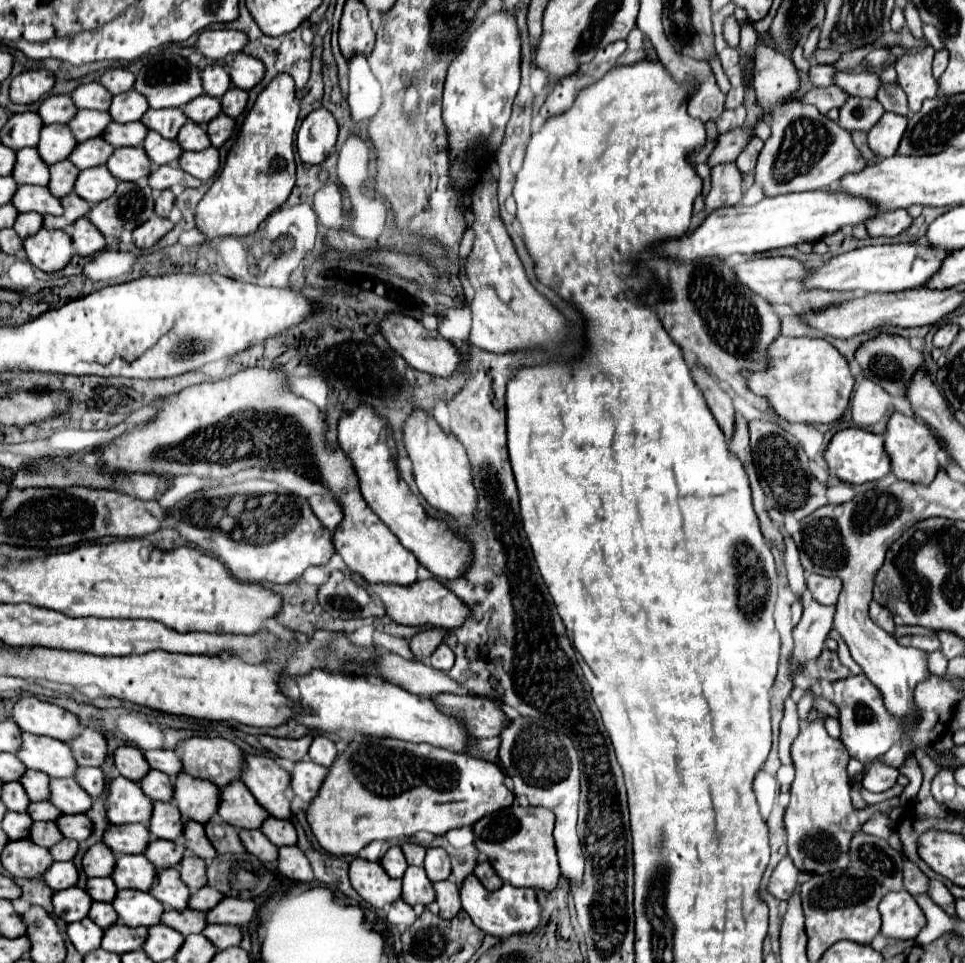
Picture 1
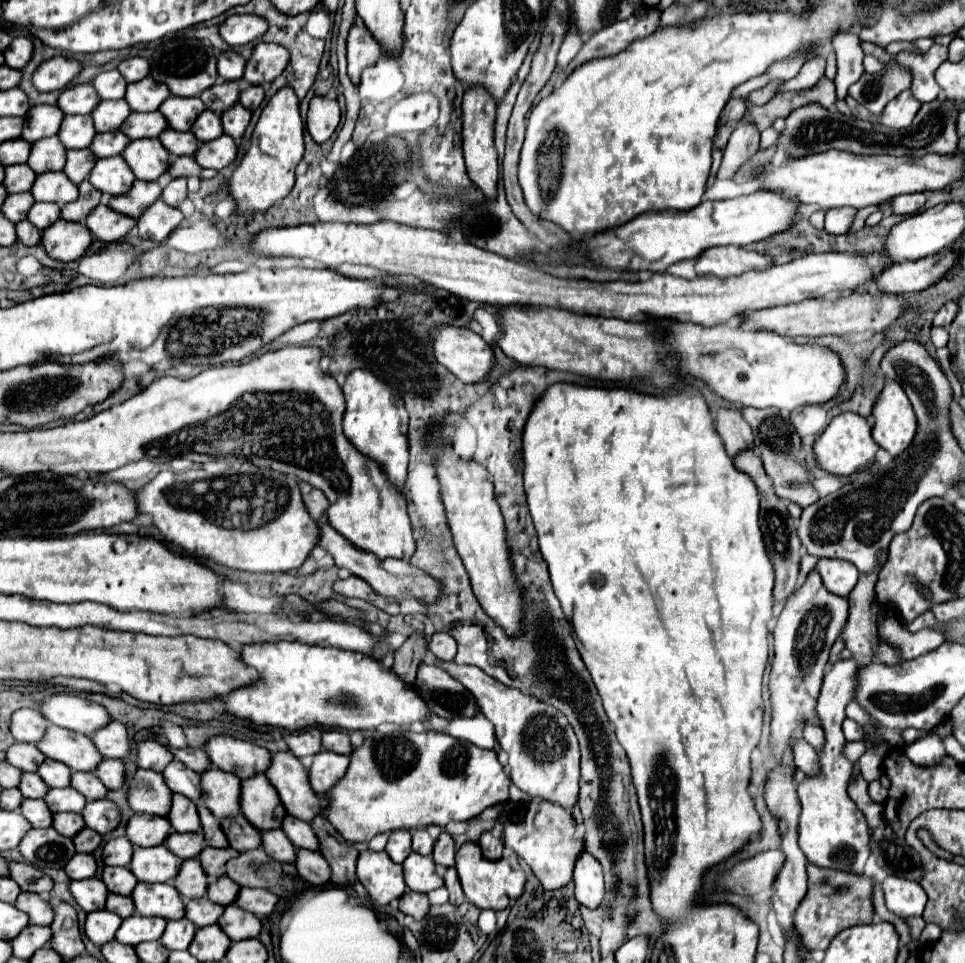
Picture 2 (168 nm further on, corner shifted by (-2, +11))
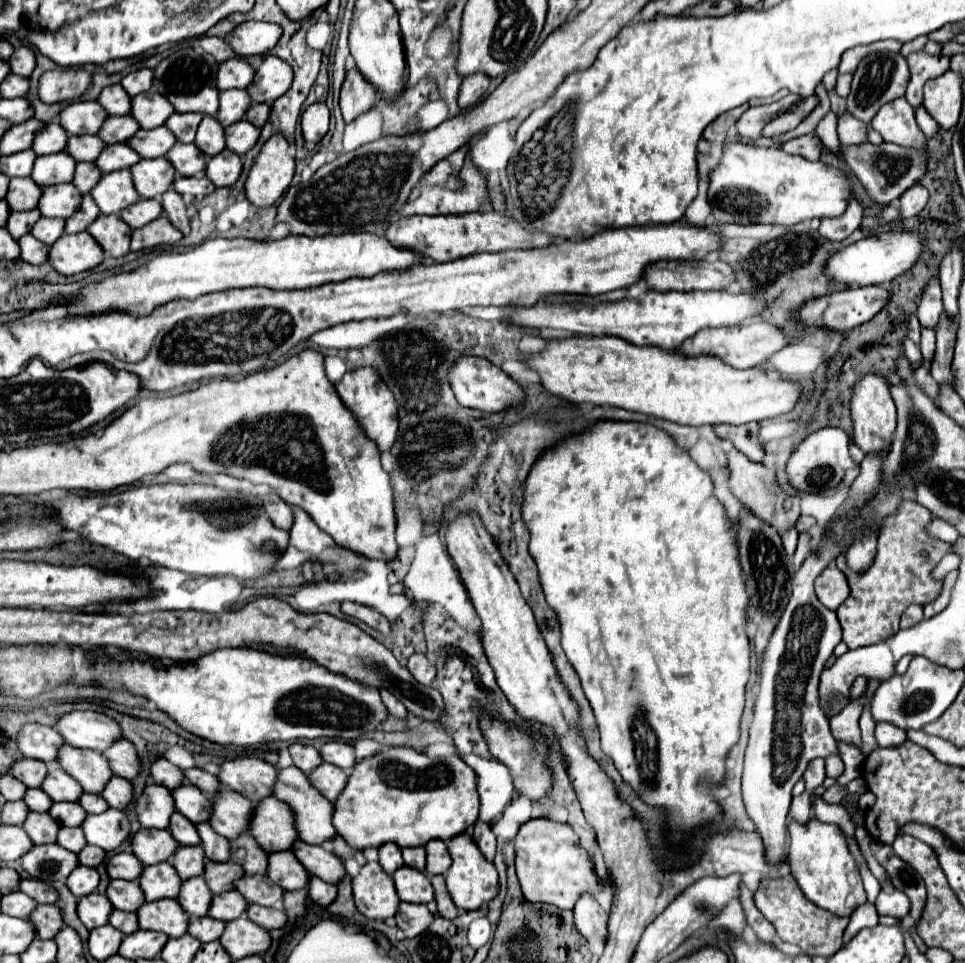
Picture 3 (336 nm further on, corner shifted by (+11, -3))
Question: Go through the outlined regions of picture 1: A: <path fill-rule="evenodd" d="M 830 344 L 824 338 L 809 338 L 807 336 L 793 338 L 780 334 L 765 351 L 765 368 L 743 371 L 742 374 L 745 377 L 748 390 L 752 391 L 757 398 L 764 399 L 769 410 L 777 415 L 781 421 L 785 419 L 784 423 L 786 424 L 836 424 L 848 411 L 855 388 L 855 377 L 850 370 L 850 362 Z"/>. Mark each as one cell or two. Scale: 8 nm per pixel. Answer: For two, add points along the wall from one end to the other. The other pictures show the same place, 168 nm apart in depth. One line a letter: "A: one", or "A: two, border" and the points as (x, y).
A: one

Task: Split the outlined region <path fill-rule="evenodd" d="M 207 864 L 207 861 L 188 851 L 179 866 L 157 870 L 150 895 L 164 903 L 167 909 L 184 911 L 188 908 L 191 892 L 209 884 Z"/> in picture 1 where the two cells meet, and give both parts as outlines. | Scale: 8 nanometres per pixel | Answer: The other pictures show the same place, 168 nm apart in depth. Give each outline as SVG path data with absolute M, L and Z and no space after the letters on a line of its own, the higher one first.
M188 851L182 858L182 862L177 866L180 877L184 884L189 887L190 892L200 890L200 888L209 884L207 864L207 861Z
M177 867L157 870L156 882L149 891L167 909L184 911L188 908L191 892L180 877Z

